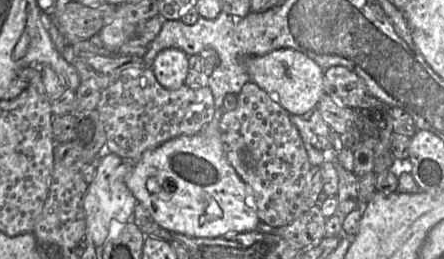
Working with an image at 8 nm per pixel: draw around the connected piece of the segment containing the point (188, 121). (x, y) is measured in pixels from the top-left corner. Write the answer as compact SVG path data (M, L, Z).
M151 68L123 70L110 86L101 90L96 109L104 125L109 152L131 162L139 161L146 151L173 138L199 132L215 112L209 86L191 89L183 84L179 89L168 90L159 84Z

